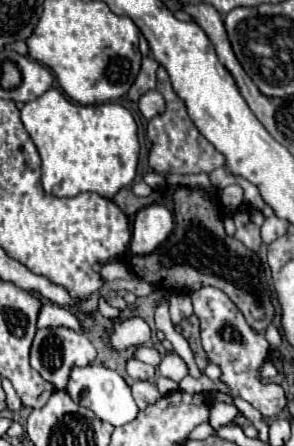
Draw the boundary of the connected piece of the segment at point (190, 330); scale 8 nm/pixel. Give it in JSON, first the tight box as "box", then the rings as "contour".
{"box":[176,315,208,371],"contour":[[[192,315],[192,317],[184,319],[184,321],[180,321],[180,323],[176,325],[176,331],[178,331],[180,335],[184,335],[186,341],[190,343],[190,349],[192,349],[192,353],[194,353],[196,365],[198,365],[200,371],[202,371],[202,369],[208,365],[208,359],[206,359],[204,349],[202,349],[202,345],[200,345],[200,323],[198,323],[198,317]]]}

